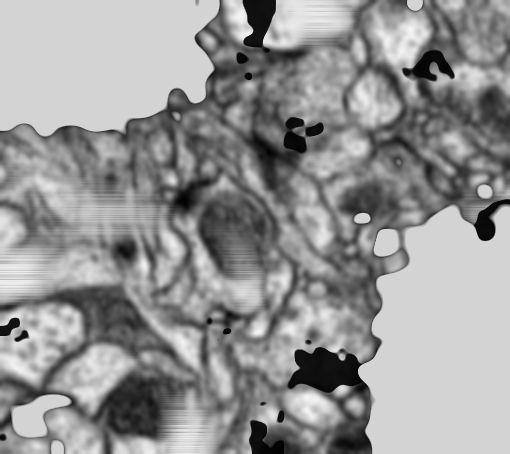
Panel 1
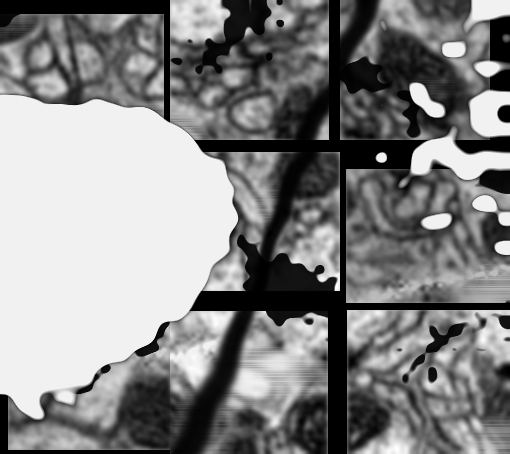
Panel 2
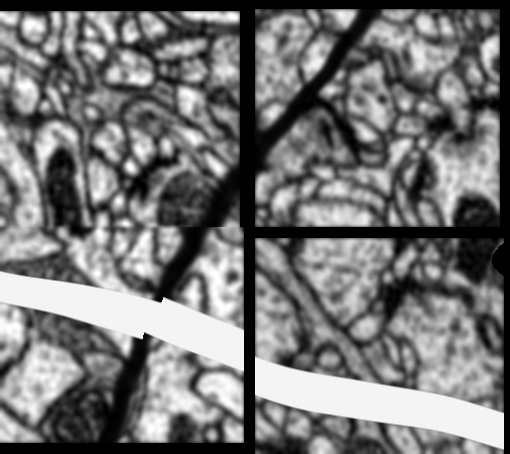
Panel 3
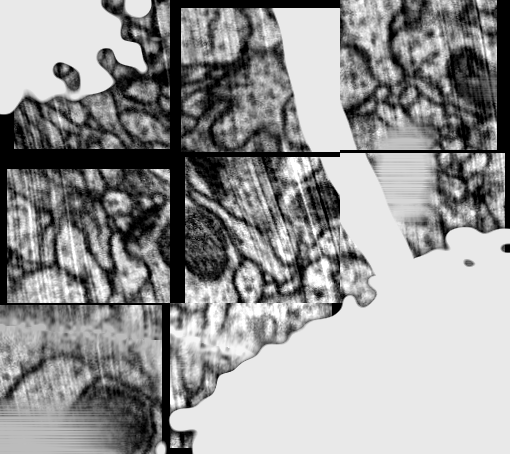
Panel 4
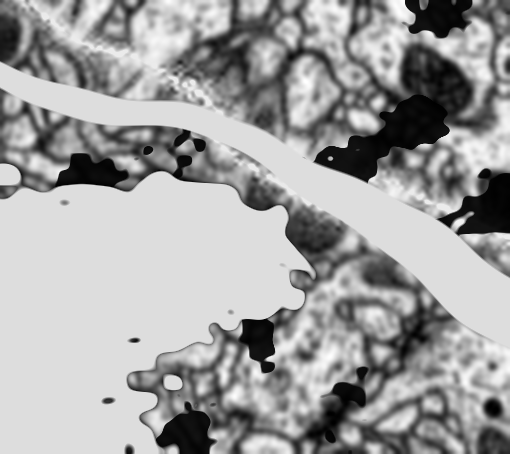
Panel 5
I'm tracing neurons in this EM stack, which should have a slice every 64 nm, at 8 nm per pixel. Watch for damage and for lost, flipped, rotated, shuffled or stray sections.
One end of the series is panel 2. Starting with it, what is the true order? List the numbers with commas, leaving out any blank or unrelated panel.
2, 5, 4, 1, 3

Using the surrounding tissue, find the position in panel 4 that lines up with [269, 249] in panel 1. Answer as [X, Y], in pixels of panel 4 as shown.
[235, 255]

